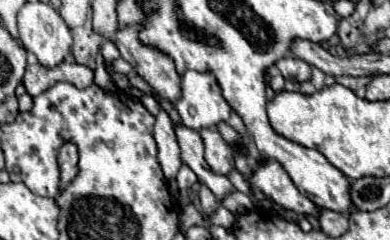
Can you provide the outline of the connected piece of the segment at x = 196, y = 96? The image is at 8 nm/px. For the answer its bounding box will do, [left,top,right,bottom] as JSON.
[175,71,231,131]

